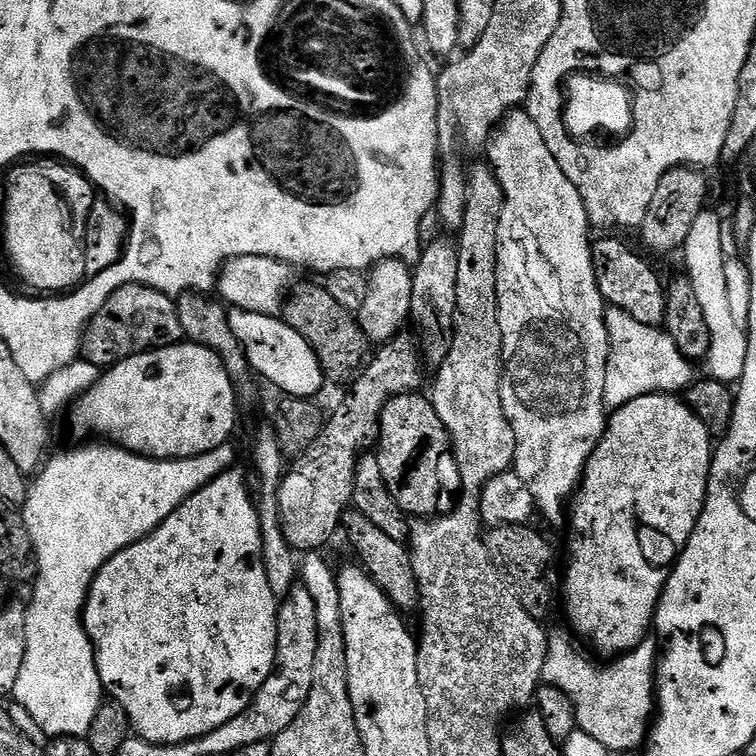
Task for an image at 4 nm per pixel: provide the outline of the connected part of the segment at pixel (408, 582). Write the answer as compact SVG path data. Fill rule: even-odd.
M349 510L344 513L342 521L343 535L348 535L352 548L356 551L359 563L376 585L388 595L388 600L401 613L415 613L420 606L420 591L418 590L418 578L414 574L414 562L411 551L403 543L394 541L377 527L366 515Z

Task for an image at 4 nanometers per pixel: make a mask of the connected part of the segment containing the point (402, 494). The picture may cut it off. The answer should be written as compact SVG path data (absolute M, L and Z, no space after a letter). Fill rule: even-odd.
M419 391L403 392L386 402L380 415L378 447L374 452L382 466L382 477L385 478L390 494L408 518L431 518L437 515L439 508L436 507L440 504L440 463L443 462L444 455L449 455L450 452L448 431L442 418L438 418L438 410L434 410L427 395L420 395Z

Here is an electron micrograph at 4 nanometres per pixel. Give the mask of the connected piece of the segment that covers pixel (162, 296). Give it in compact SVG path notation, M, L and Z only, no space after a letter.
M123 284L94 314L80 342L80 356L101 370L131 356L151 352L153 348L169 348L185 339L182 318L178 318L176 300L149 284Z

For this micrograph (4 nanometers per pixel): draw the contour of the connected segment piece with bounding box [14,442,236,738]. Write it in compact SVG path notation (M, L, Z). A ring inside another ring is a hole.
M231 443L181 460L149 460L116 444L92 444L49 457L29 485L26 502L20 508L34 546L37 575L31 589L32 598L25 607L26 657L22 662L22 674L18 674L14 700L30 712L48 738L87 737L94 714L106 696L96 665L96 650L86 634L83 618L84 603L88 601L88 591L98 570L102 570L111 556L129 548L135 540L149 536L178 510L178 506L182 506L182 502L186 502L186 498L229 471L236 460Z

